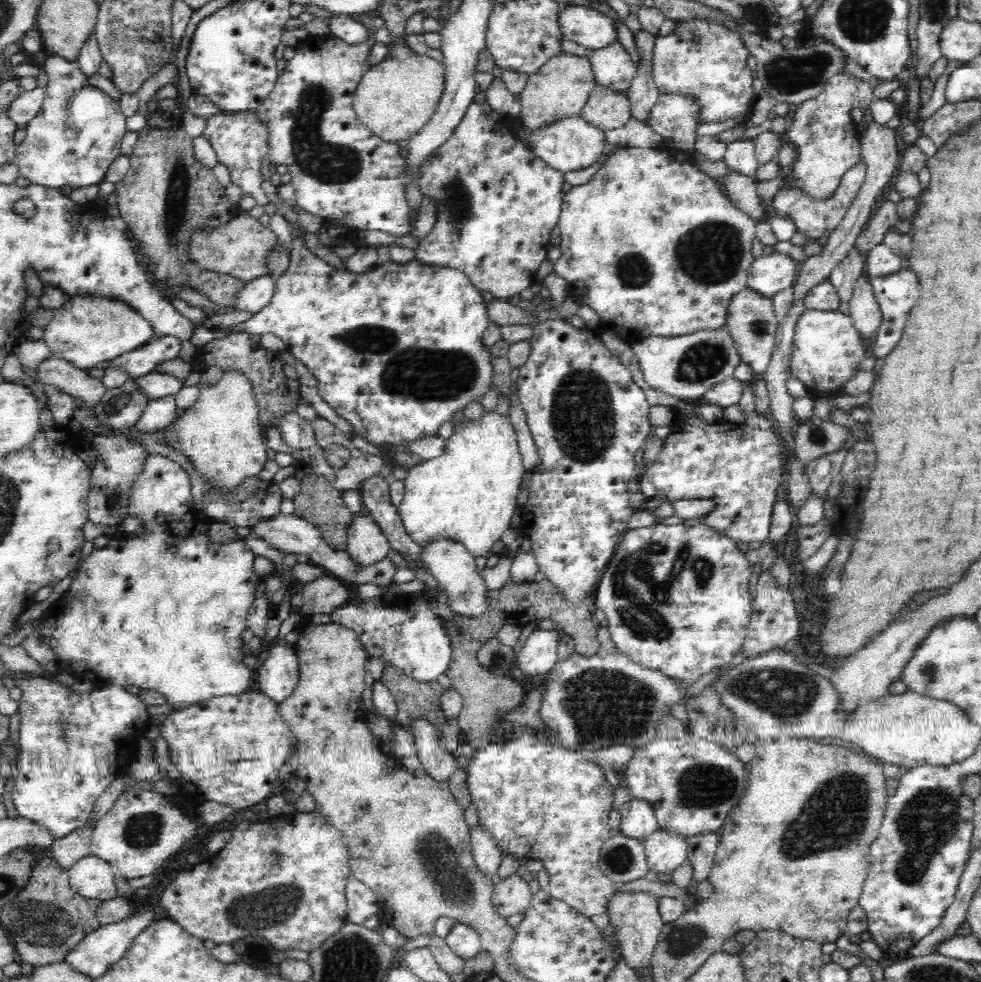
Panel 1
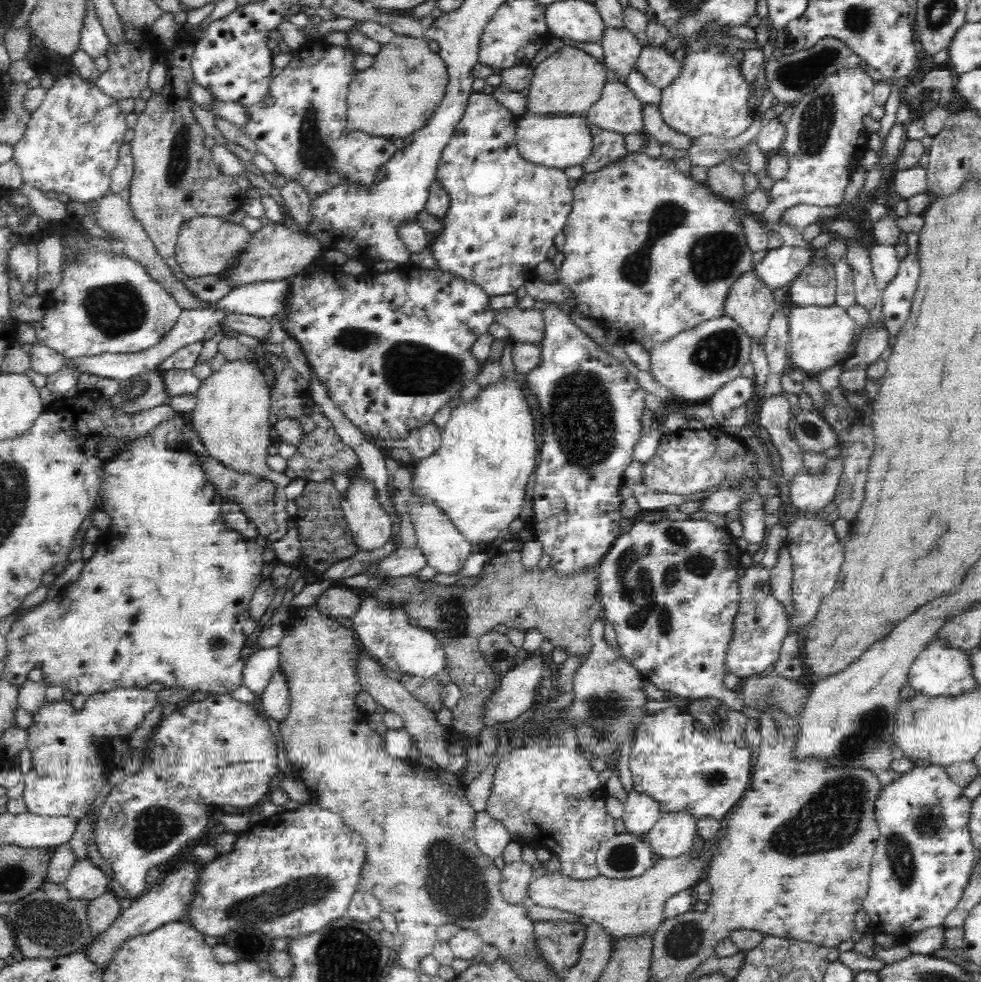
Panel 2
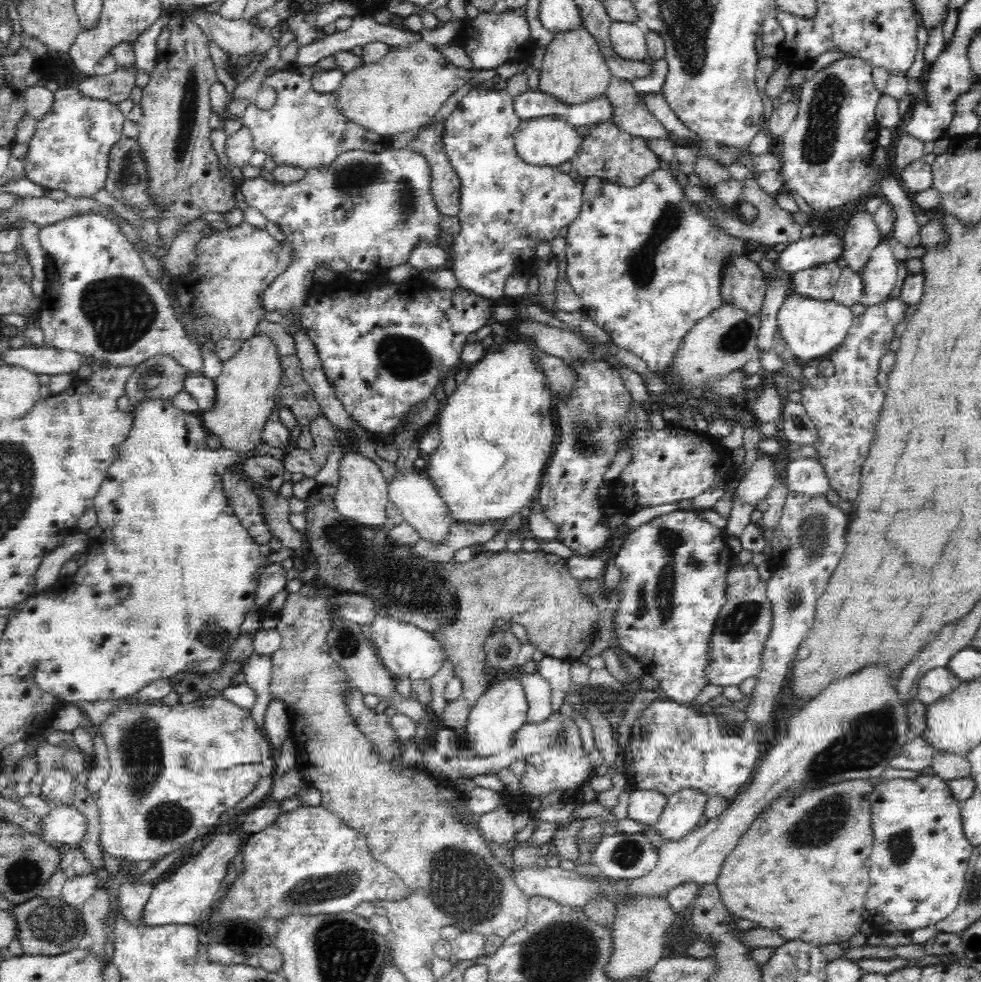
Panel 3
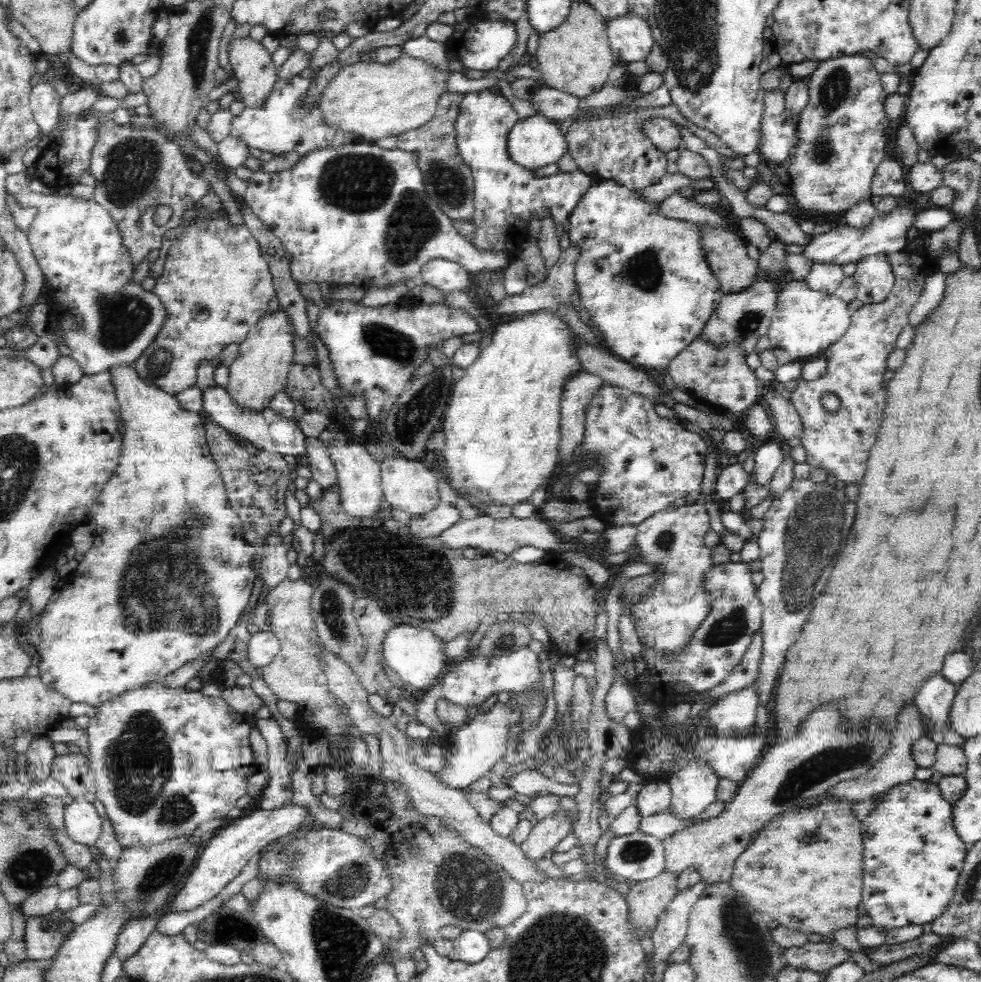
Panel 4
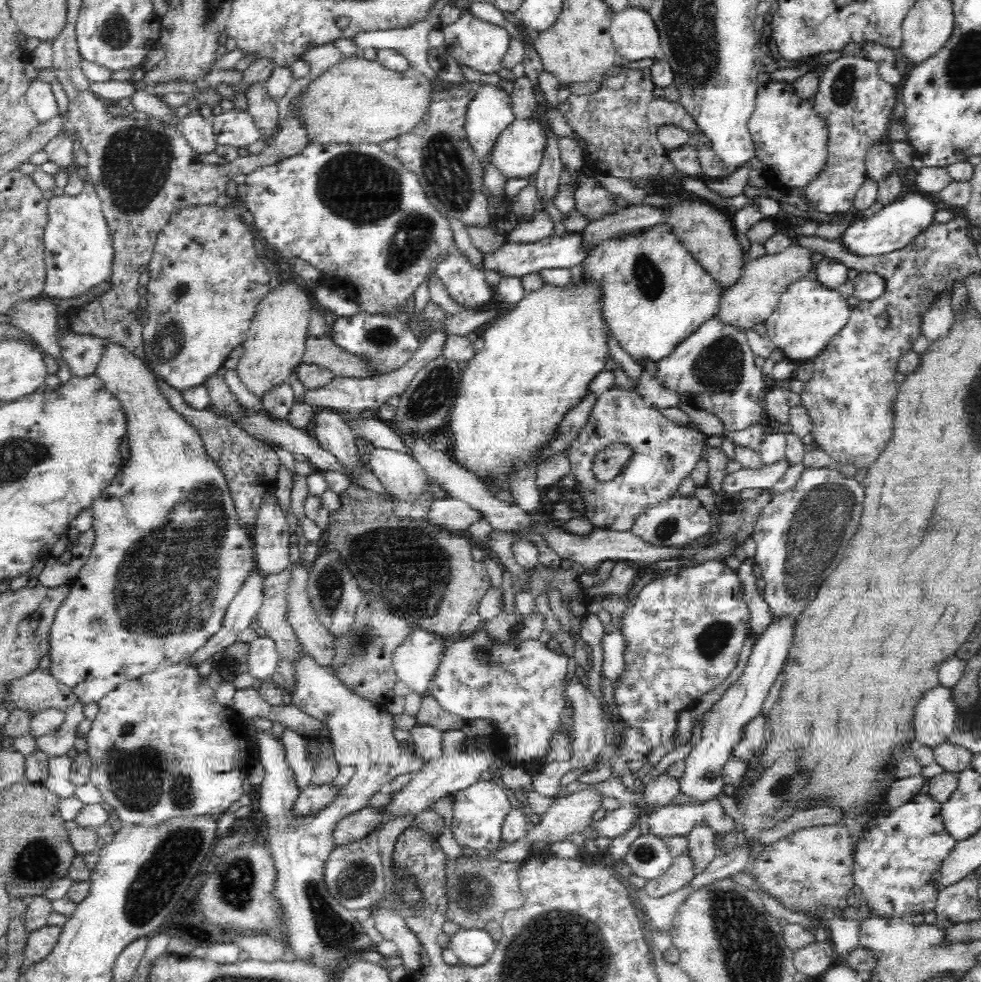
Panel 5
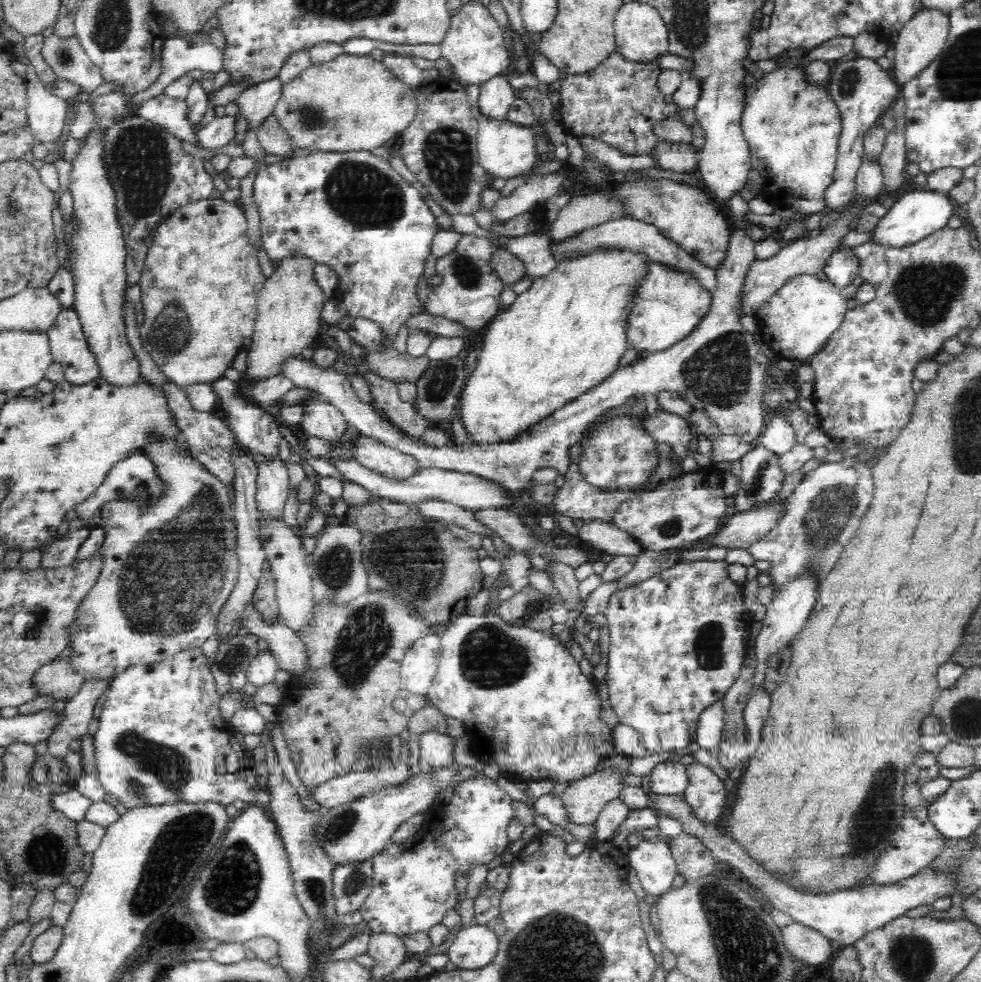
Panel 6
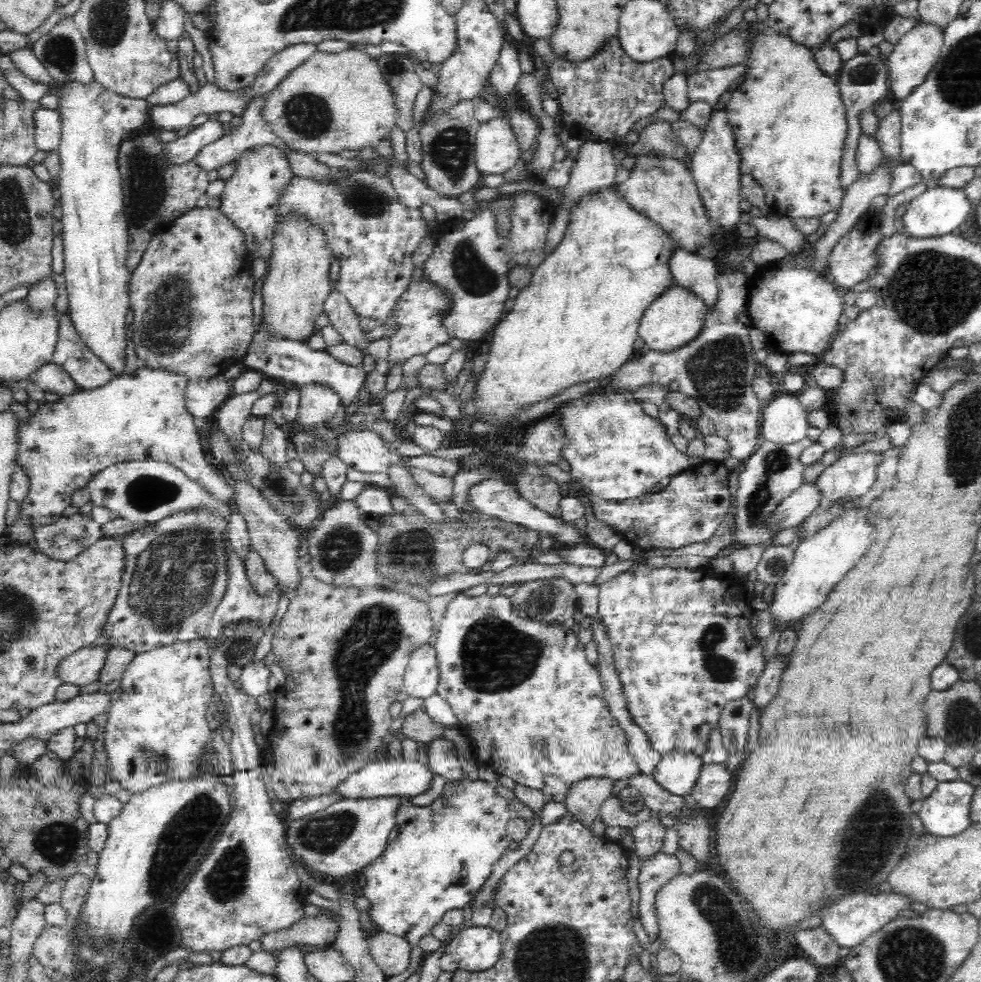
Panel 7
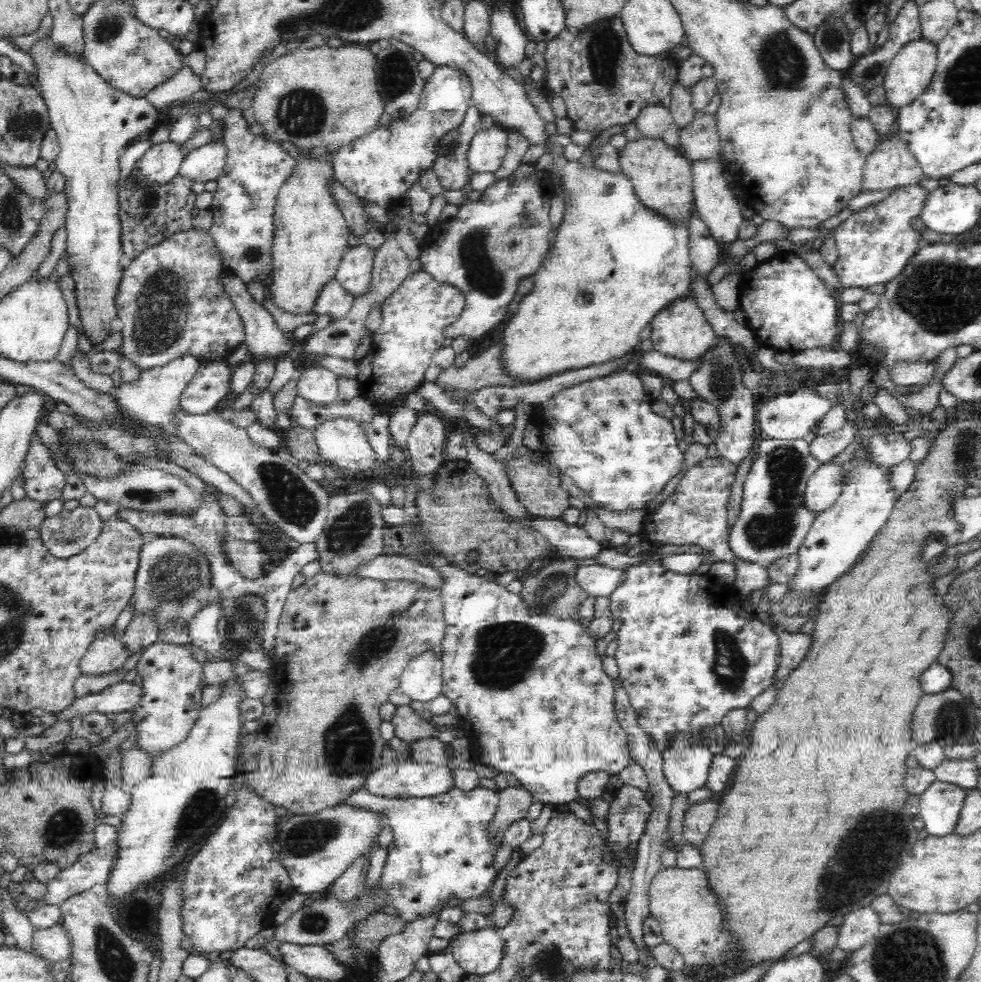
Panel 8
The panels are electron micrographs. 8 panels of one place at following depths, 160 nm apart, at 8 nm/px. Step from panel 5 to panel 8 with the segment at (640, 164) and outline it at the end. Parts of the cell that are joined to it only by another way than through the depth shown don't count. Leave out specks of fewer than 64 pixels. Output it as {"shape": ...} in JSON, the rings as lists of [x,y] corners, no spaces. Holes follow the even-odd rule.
{"shape":[[[618,15],[591,22],[577,33],[565,27],[556,38],[547,41],[542,57],[547,63],[546,84],[553,96],[563,98],[567,118],[578,130],[602,132],[615,124],[634,122],[642,107],[660,103],[678,83],[680,66],[672,54],[639,54],[628,42],[622,18]]]}

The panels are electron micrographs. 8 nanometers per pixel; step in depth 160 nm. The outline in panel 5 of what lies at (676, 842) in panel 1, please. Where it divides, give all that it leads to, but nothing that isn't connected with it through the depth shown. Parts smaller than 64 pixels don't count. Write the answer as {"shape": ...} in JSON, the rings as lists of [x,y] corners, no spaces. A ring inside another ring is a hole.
{"shape":[[[788,617],[776,618],[770,622],[761,637],[753,644],[743,674],[723,692],[712,708],[702,718],[701,740],[684,758],[684,774],[678,778],[680,794],[688,798],[688,803],[702,803],[716,799],[722,792],[722,773],[728,762],[732,746],[740,742],[744,727],[761,714],[761,706],[770,687],[783,670],[788,650],[792,642],[792,632],[796,622]]]}

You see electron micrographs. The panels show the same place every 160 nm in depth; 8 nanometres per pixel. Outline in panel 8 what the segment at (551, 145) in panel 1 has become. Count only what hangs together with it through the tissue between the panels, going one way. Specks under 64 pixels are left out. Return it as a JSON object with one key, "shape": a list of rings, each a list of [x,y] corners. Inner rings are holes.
{"shape":[[[498,124],[481,129],[470,141],[467,152],[469,169],[472,172],[494,172],[506,154],[508,131]]]}

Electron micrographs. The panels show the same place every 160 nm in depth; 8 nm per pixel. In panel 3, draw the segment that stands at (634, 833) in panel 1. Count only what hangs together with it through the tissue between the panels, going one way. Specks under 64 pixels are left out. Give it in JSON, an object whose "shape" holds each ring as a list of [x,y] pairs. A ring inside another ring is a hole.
{"shape":[[[633,788],[629,796],[627,817],[646,828],[652,828],[657,823],[666,803],[667,798],[662,793]]]}

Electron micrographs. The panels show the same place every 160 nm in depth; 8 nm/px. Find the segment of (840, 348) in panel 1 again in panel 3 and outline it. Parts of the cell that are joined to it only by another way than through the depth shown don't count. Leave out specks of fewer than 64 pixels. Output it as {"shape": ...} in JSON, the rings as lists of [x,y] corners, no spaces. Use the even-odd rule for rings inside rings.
{"shape":[[[790,291],[779,308],[777,328],[782,330],[783,345],[797,359],[806,364],[815,364],[829,357],[829,354],[844,342],[855,317],[850,307],[834,301],[833,298],[830,301],[820,301],[820,299],[800,297],[798,293]]]}

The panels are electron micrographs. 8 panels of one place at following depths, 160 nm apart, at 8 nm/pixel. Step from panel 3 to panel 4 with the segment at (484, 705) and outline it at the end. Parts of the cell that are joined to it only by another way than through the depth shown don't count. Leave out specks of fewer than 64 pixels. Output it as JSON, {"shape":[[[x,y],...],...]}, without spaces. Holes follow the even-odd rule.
{"shape":[[[509,699],[502,703],[496,701],[488,710],[473,713],[472,717],[464,726],[454,729],[452,744],[454,744],[454,752],[447,758],[447,765],[443,771],[435,775],[441,782],[448,787],[466,788],[472,782],[476,782],[478,778],[482,778],[492,768],[502,756],[506,755],[513,741],[508,737],[510,729],[510,719],[514,715],[514,704]]]}

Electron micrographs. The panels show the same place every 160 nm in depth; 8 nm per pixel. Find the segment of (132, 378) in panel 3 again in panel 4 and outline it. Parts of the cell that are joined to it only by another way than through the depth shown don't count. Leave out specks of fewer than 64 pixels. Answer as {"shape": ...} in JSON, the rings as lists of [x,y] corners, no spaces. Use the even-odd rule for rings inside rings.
{"shape":[[[202,220],[186,224],[180,240],[170,248],[164,274],[158,278],[153,293],[160,297],[165,308],[164,326],[155,341],[132,364],[138,377],[154,383],[165,393],[177,396],[195,385],[196,364],[202,358],[216,362],[226,344],[244,342],[248,331],[268,310],[268,302],[275,296],[273,276],[268,261],[262,254],[260,243],[244,224],[230,224],[224,220]]]}

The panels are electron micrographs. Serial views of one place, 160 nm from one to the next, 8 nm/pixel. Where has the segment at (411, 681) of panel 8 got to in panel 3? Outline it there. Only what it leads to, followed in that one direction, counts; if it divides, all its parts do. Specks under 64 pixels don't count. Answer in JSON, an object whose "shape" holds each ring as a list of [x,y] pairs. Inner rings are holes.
{"shape":[[[381,613],[374,618],[373,622],[370,622],[370,636],[369,644],[373,644],[381,663],[389,670],[394,680],[430,679],[442,668],[445,661],[440,642],[432,638],[428,631],[388,614]]]}

